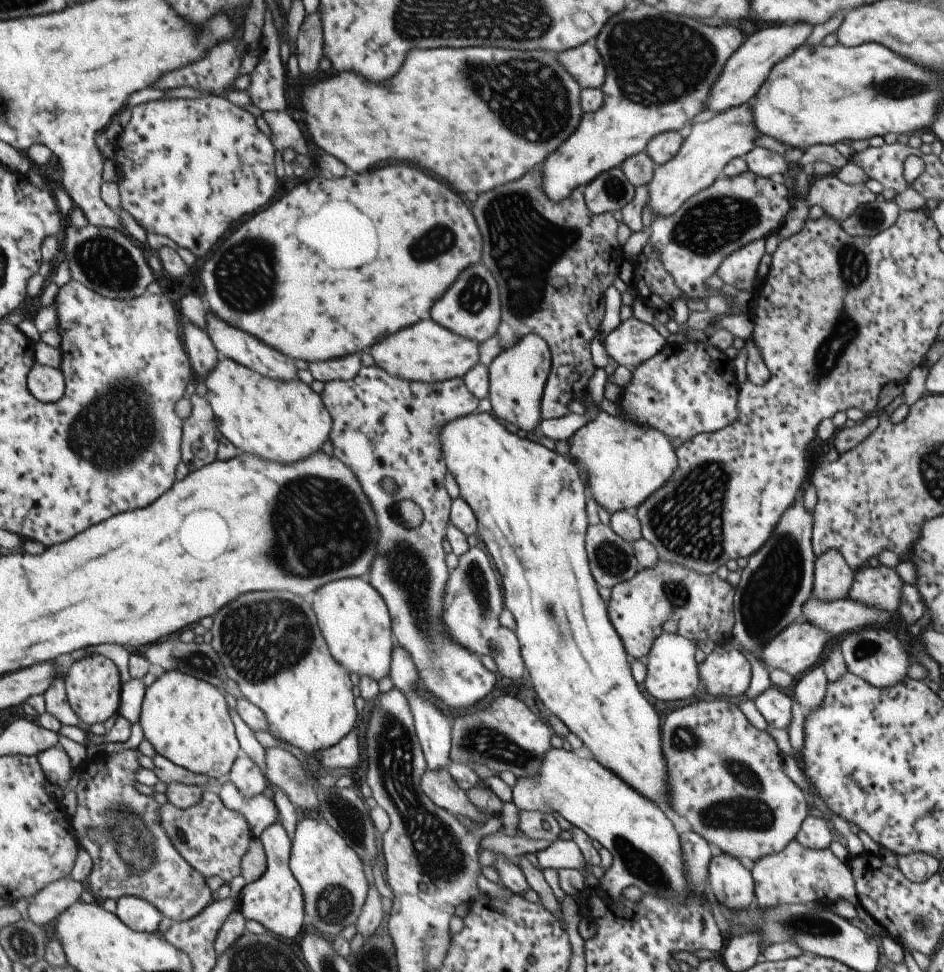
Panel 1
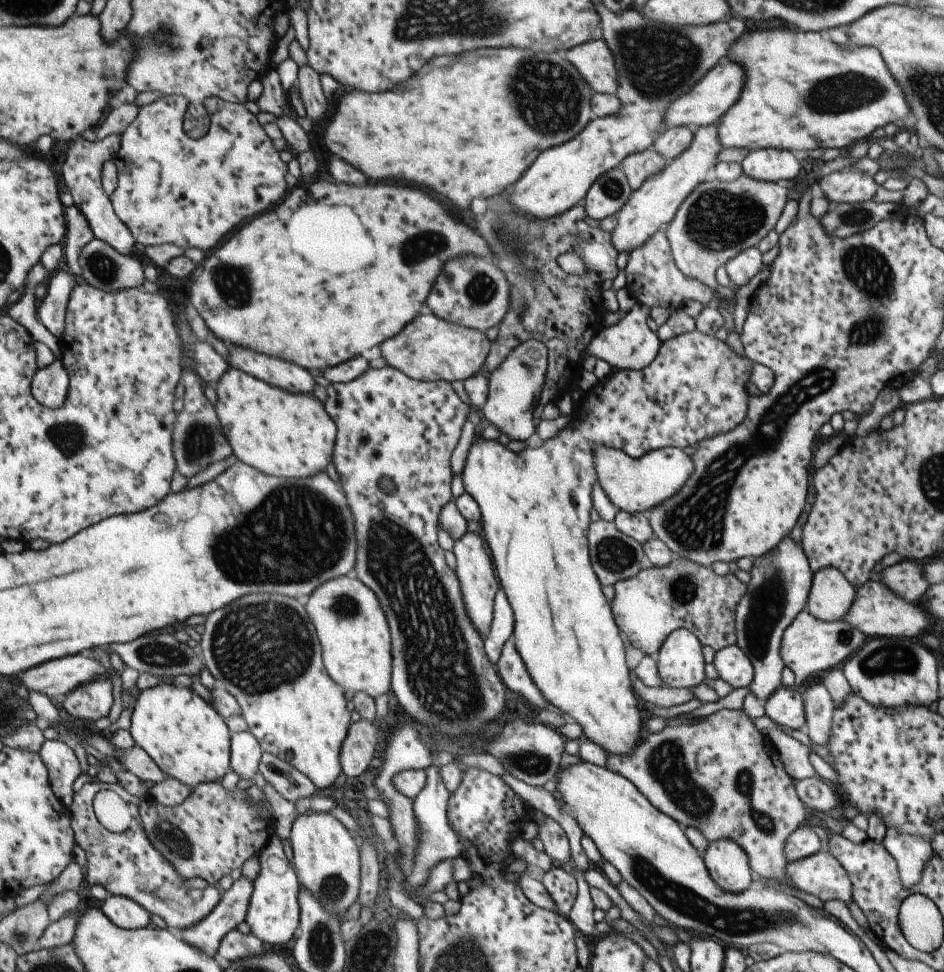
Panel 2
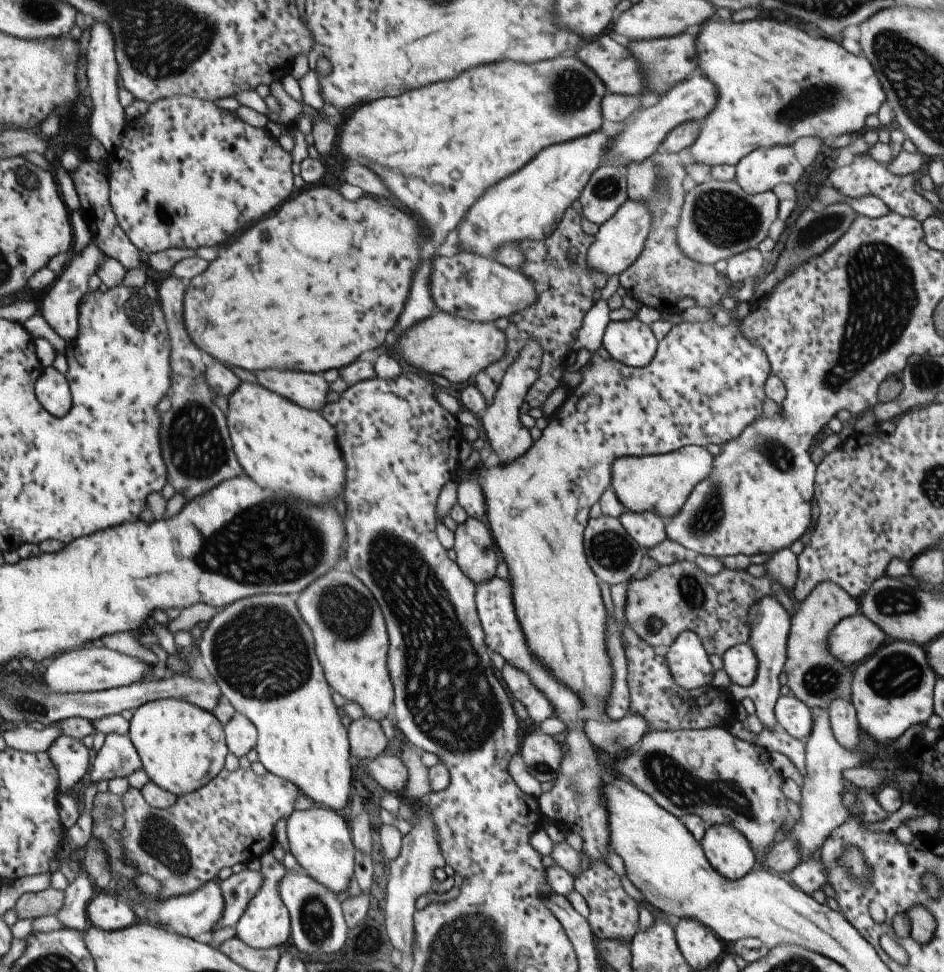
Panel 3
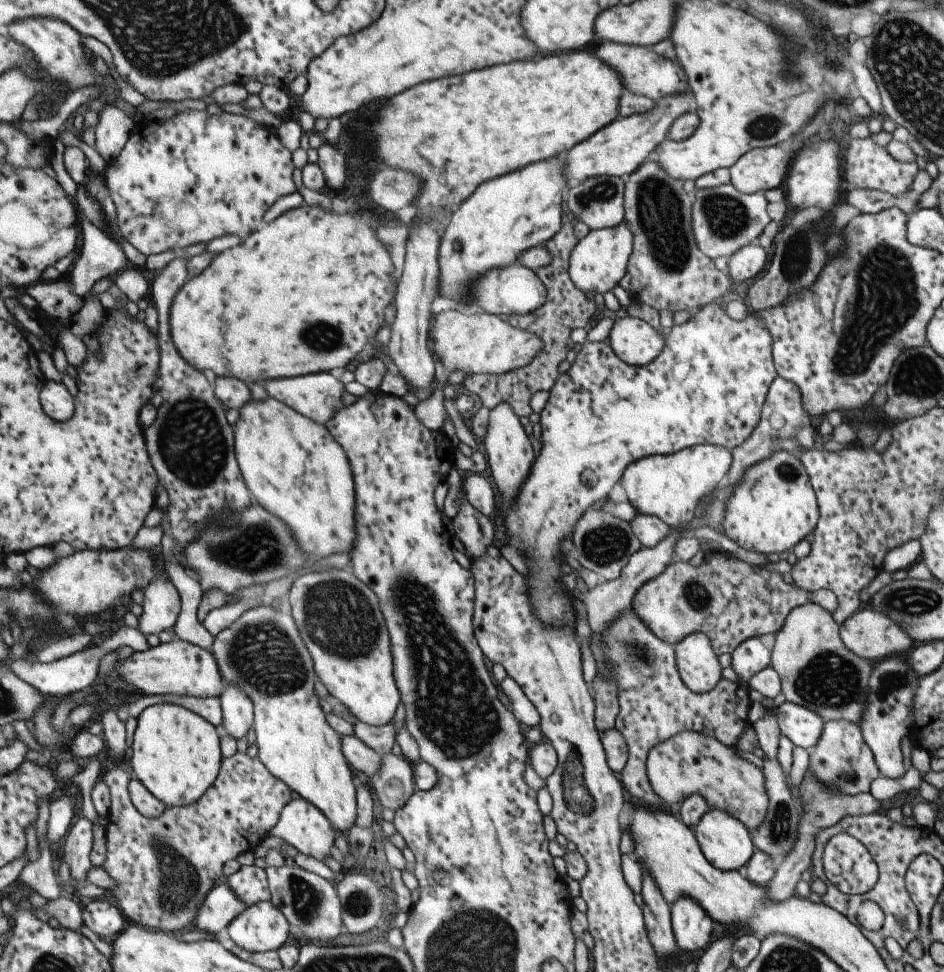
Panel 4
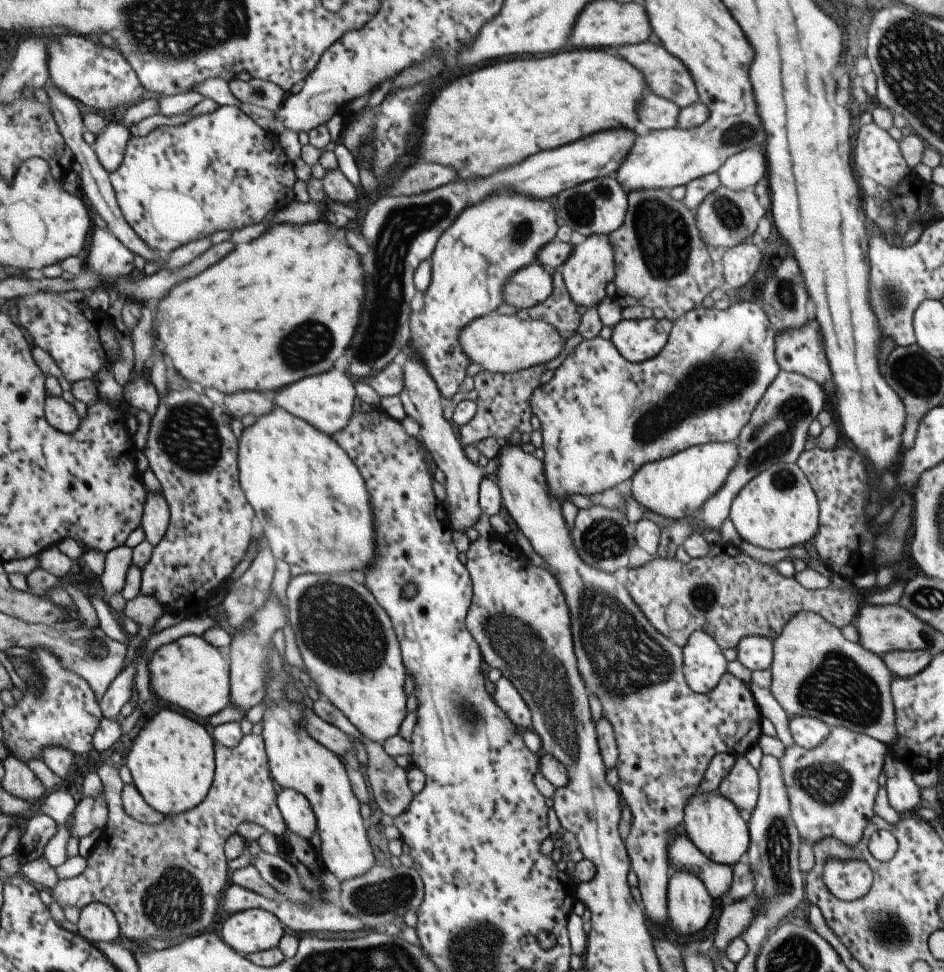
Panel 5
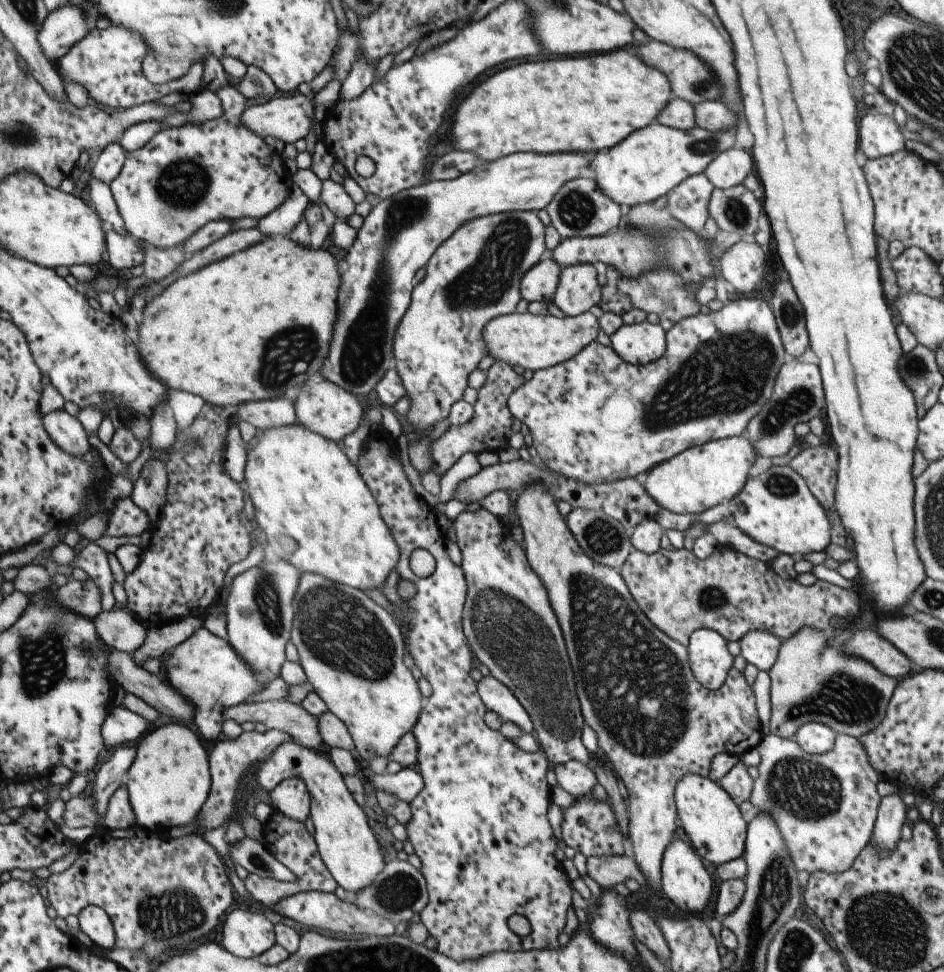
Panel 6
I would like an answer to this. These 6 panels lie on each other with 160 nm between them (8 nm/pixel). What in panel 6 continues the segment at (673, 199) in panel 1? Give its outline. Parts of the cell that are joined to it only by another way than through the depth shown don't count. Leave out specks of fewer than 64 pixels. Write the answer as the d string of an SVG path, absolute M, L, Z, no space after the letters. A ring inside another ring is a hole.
M591 263L562 267L552 303L567 317L587 312L600 301L600 286Z

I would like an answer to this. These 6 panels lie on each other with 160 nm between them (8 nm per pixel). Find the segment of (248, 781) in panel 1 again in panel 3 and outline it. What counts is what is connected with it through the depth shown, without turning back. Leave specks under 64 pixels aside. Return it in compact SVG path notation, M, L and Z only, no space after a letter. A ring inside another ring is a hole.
M236 712L226 728L226 739L230 752L235 756L249 756L258 743L258 728L246 715Z

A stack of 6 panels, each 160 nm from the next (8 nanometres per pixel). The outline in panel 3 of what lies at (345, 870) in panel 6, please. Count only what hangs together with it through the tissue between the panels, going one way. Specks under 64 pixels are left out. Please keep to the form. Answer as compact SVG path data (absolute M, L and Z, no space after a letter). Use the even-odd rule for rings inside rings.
M277 593L253 595L224 607L209 622L199 642L199 651L208 672L237 712L249 717L258 728L255 750L260 762L271 772L286 778L313 802L341 810L349 796L351 766L350 746L335 704L331 702L330 685L321 674L309 626L301 620L295 600Z

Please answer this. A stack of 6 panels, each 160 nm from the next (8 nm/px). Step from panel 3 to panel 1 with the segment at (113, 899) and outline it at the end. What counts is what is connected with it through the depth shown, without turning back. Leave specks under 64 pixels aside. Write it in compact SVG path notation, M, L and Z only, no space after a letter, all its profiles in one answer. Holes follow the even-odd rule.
M125 895L117 902L117 913L129 928L142 933L159 933L163 913L148 900L133 895Z

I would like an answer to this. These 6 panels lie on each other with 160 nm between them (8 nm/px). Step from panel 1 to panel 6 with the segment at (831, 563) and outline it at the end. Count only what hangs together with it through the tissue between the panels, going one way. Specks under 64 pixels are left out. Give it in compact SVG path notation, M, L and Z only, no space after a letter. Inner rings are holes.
M801 627L789 638L781 641L778 653L767 674L770 678L770 719L768 727L771 733L781 738L793 738L794 732L802 725L813 720L824 723L836 732L860 738L861 735L872 731L883 718L886 706L891 698L898 679L880 673L866 660L855 655L844 655L841 647L829 645L834 629L825 630L811 627Z

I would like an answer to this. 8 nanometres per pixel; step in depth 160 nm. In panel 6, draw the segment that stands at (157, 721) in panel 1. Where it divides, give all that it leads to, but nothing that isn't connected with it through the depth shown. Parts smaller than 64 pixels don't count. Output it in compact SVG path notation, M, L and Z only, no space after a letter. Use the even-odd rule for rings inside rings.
M175 722L161 725L140 740L127 784L138 828L152 833L198 819L212 789L210 748L205 743L194 725Z

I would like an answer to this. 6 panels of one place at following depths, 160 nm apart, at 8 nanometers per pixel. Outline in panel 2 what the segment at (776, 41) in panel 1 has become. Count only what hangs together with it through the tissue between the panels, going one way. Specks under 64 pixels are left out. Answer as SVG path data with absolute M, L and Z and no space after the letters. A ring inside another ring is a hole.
M723 58L721 61L709 69L707 74L703 75L701 80L683 96L676 98L664 110L664 126L676 126L693 124L693 126L704 127L708 124L716 123L724 112L739 98L743 88L743 69L735 64L729 58Z

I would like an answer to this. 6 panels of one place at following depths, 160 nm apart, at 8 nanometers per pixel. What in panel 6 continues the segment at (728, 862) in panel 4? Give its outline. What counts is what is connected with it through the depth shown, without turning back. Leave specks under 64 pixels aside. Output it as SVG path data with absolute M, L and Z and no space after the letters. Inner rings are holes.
M687 773L675 785L674 803L681 828L698 856L715 866L742 856L746 839L746 823L741 817L738 805L718 783L713 782L709 777Z

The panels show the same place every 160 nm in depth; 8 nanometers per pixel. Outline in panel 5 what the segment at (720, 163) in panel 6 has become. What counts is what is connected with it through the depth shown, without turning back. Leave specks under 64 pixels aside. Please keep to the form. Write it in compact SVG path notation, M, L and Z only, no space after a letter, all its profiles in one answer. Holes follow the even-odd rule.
M751 148L728 156L716 170L719 182L732 191L753 188L767 170L767 162L761 150Z

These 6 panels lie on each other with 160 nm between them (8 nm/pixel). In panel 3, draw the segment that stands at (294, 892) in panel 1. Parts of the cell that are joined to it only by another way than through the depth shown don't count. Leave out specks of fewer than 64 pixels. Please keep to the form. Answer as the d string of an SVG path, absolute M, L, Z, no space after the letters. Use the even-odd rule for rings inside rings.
M267 851L261 859L261 874L265 877L262 890L254 896L247 907L246 914L236 924L237 936L241 937L247 944L258 949L275 948L283 946L289 936L292 936L292 918L290 910L283 900L282 893L279 890L280 882L288 875L289 869L283 861L277 860L275 854Z

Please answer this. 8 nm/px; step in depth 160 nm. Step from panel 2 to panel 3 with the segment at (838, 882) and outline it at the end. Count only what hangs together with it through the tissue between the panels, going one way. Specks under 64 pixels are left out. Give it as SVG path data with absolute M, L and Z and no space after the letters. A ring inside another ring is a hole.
M811 856L795 865L787 872L787 876L789 876L791 885L808 895L815 892L815 890L821 890L821 886L827 883L823 863Z

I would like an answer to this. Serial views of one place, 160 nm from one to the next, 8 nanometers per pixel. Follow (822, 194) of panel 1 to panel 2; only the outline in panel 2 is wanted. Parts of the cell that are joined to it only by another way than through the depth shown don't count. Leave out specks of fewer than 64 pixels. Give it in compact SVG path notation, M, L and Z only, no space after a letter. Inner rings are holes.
M856 168L826 174L817 182L828 202L859 204L868 201L879 185Z

